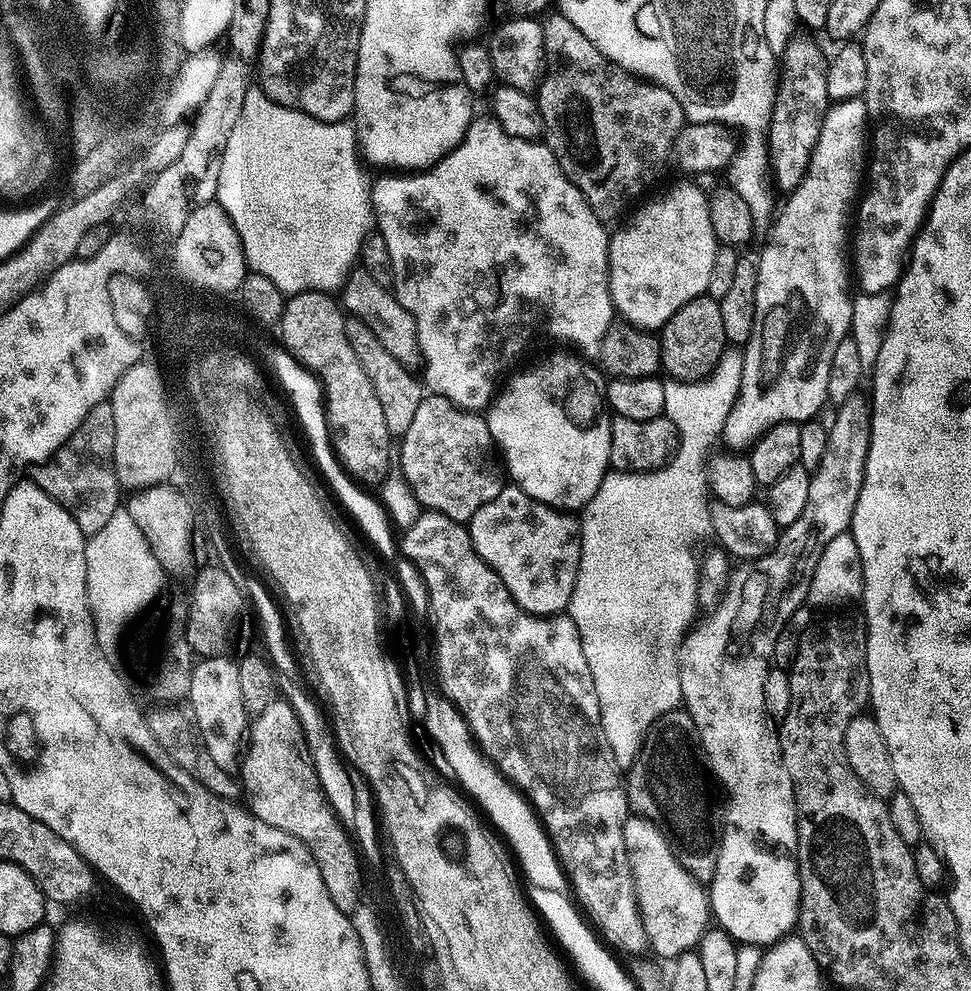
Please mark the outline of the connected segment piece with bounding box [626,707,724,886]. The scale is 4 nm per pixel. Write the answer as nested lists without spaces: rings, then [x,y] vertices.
[[[683,707],[673,708],[664,716],[656,719],[655,726],[648,731],[644,745],[640,747],[636,761],[626,772],[626,791],[628,793],[629,809],[637,816],[643,816],[651,824],[659,828],[666,842],[672,848],[672,853],[686,871],[699,880],[701,884],[711,885],[714,870],[718,866],[720,853],[720,835],[724,833],[722,823],[722,804],[716,801],[712,793],[713,777],[709,765],[694,739],[696,723],[694,718]]]

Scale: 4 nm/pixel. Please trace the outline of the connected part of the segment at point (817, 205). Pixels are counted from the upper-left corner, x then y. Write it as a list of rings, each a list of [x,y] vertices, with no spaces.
[[[863,99],[842,100],[833,103],[824,116],[822,130],[818,134],[818,142],[814,148],[814,154],[810,160],[810,166],[800,185],[787,195],[788,202],[784,206],[776,225],[772,228],[772,237],[768,245],[761,250],[756,260],[758,270],[758,290],[754,290],[754,330],[748,343],[743,345],[744,364],[758,362],[758,370],[762,374],[766,372],[766,364],[770,364],[770,384],[778,384],[780,388],[792,388],[792,422],[803,422],[819,417],[820,407],[828,404],[826,394],[826,381],[830,378],[830,361],[834,358],[834,350],[838,350],[838,342],[842,342],[852,331],[852,297],[853,293],[848,292],[848,280],[850,284],[850,225],[854,220],[854,209],[858,204],[858,197],[862,192],[862,181],[866,176],[866,149],[870,144],[870,117],[868,108]]]

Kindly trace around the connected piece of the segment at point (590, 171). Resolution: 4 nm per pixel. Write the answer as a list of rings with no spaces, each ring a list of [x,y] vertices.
[[[558,10],[545,15],[542,23],[544,75],[534,99],[544,123],[543,143],[554,154],[558,166],[562,166],[566,178],[578,186],[596,217],[605,222],[619,221],[625,215],[624,207],[631,200],[639,201],[639,196],[667,170],[668,159],[669,162],[673,159],[676,141],[686,123],[684,108],[670,90],[637,76],[635,72],[627,72],[606,58],[606,54],[602,54],[602,50],[574,26],[574,22]]]

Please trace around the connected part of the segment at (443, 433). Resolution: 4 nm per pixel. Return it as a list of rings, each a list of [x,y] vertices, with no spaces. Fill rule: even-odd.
[[[425,395],[410,422],[410,430],[406,430],[406,434],[399,437],[398,456],[399,452],[398,463],[404,480],[416,501],[420,503],[421,509],[440,512],[452,520],[471,520],[477,510],[486,506],[490,498],[498,498],[500,491],[506,487],[506,476],[494,451],[494,441],[488,429],[487,419],[474,412],[465,412],[441,396]]]

